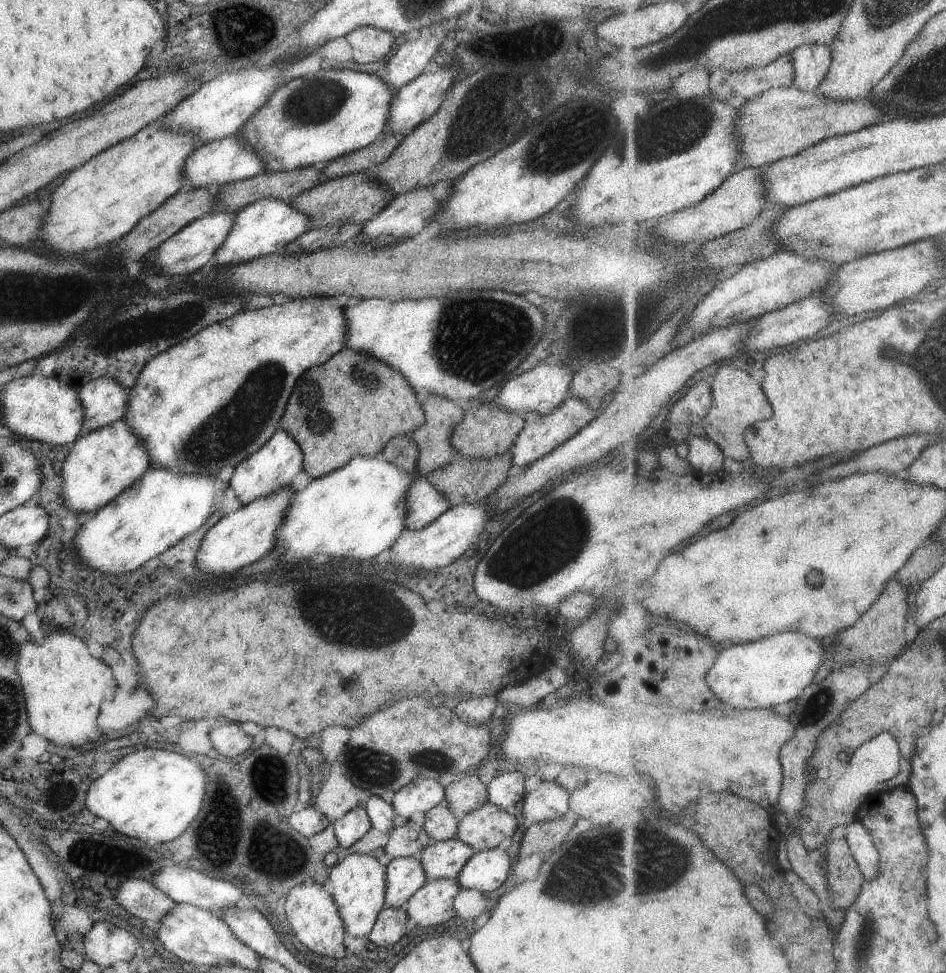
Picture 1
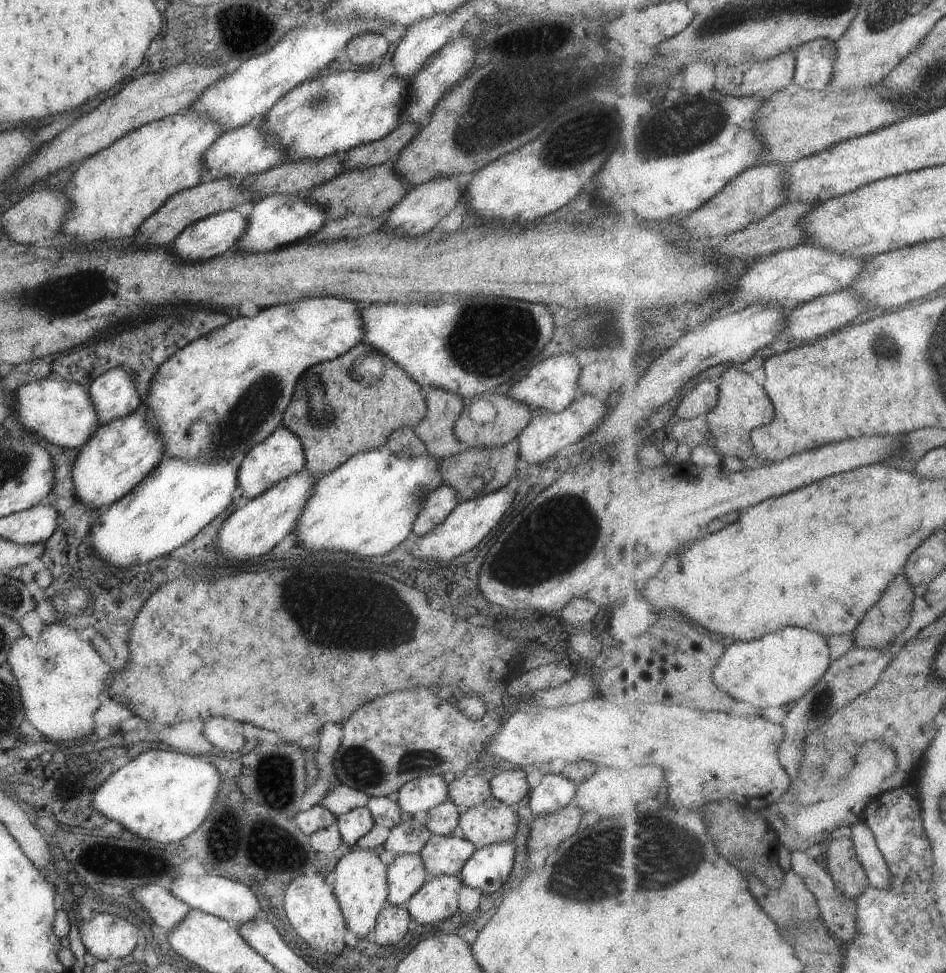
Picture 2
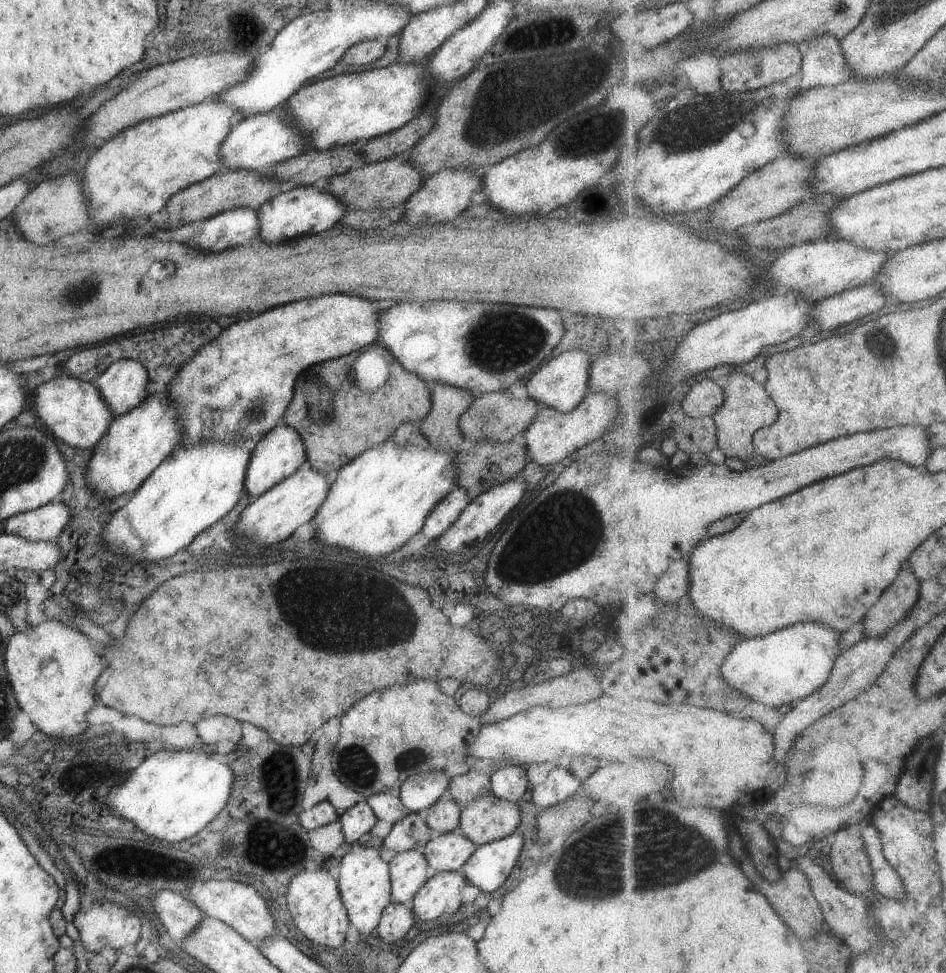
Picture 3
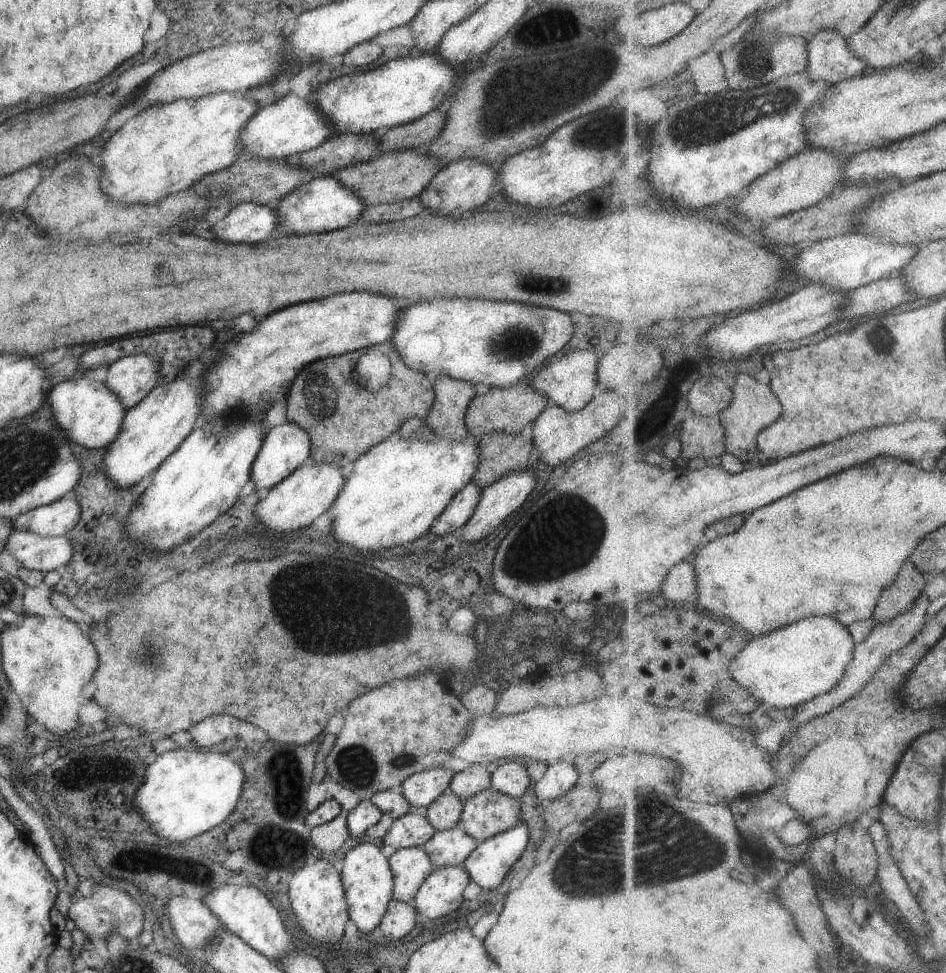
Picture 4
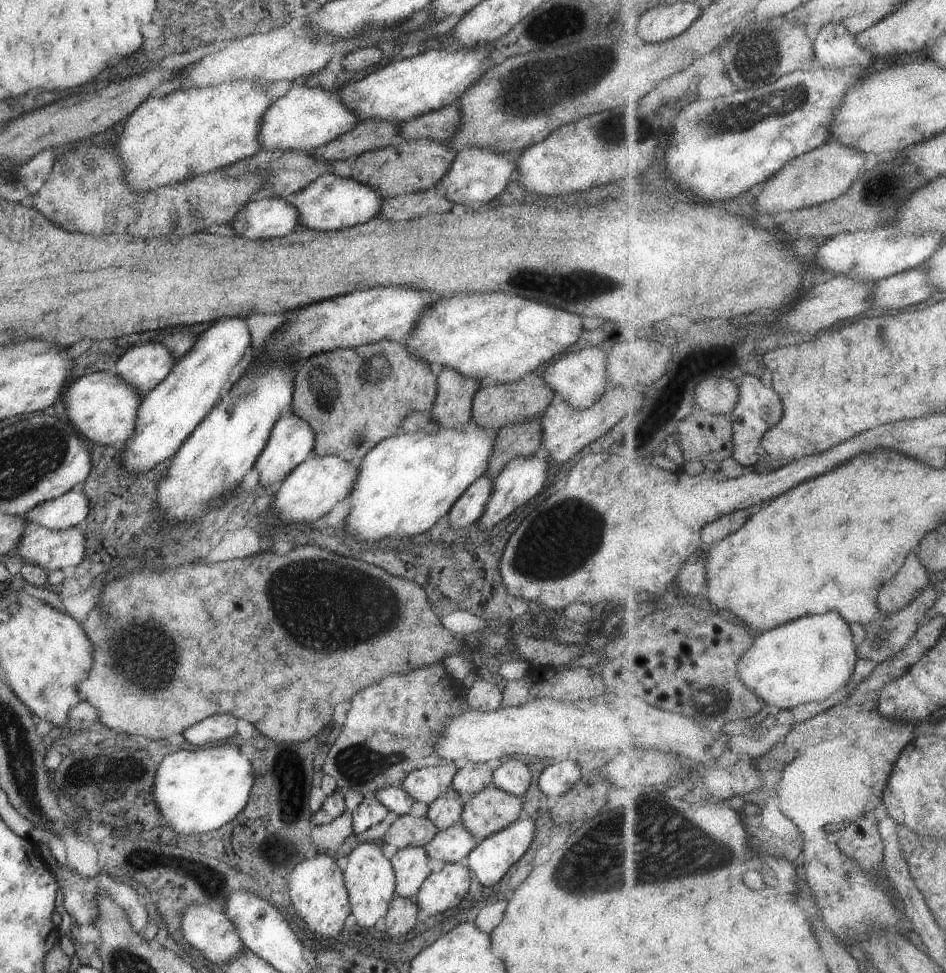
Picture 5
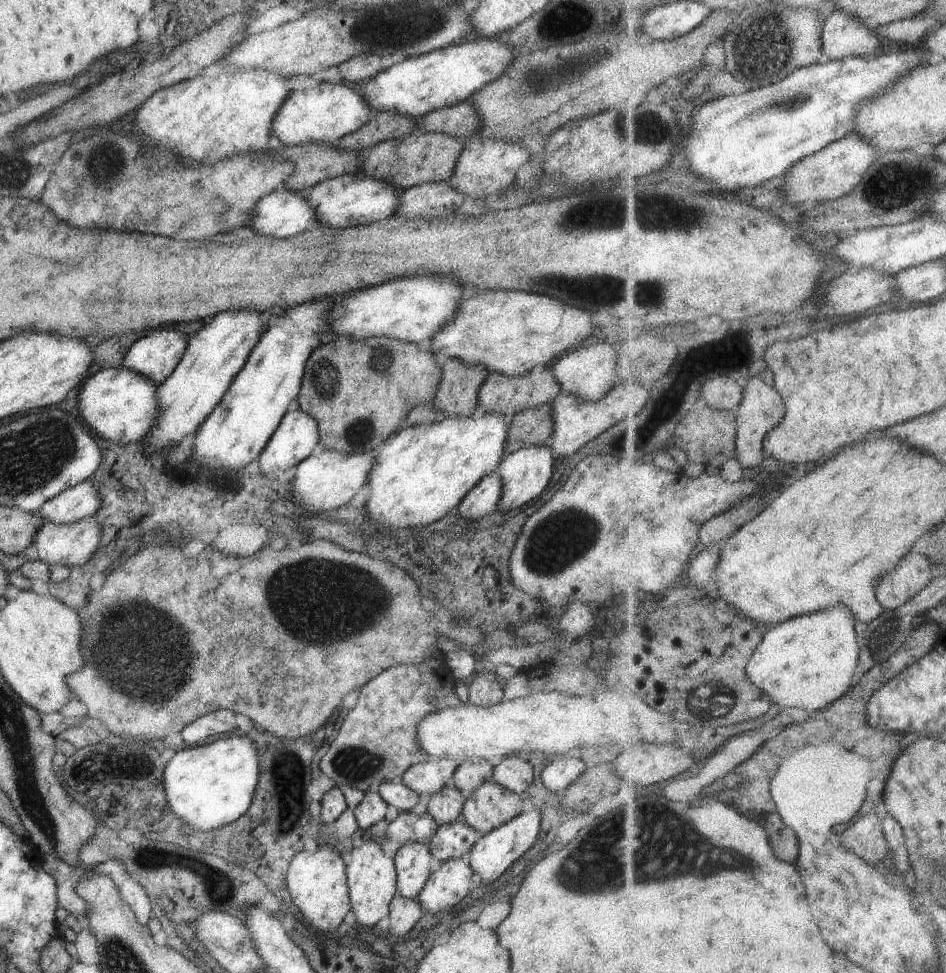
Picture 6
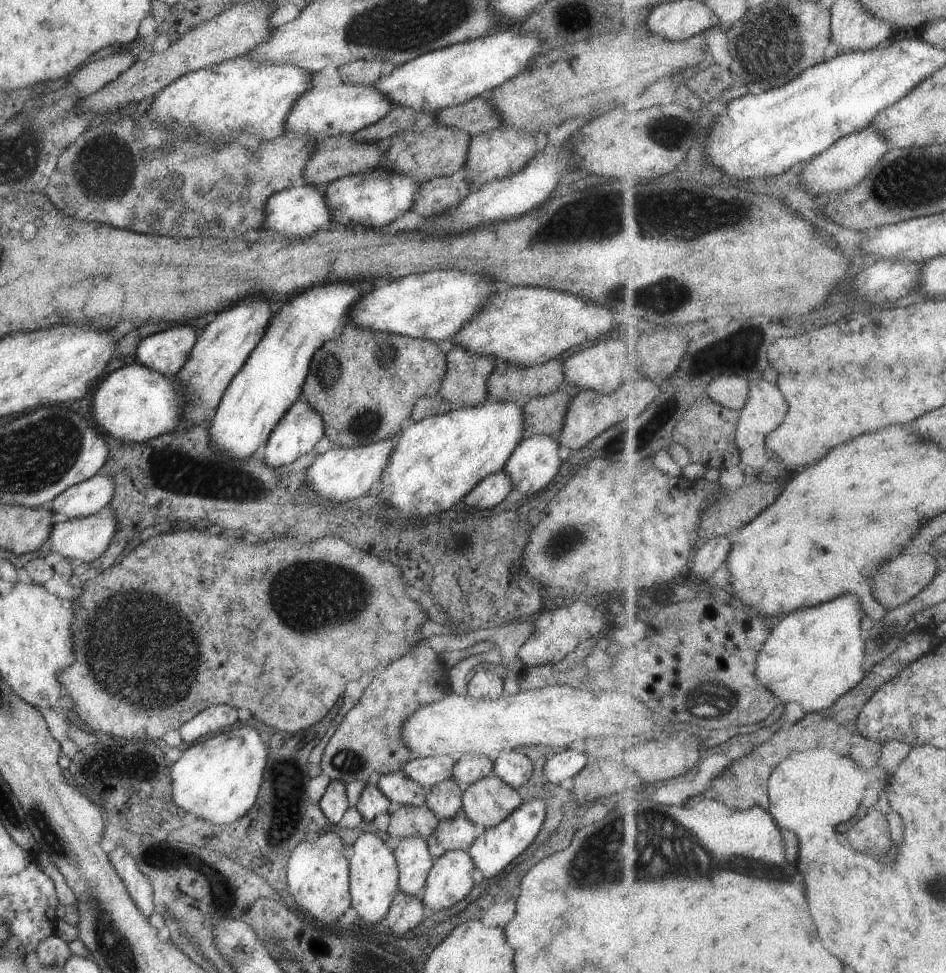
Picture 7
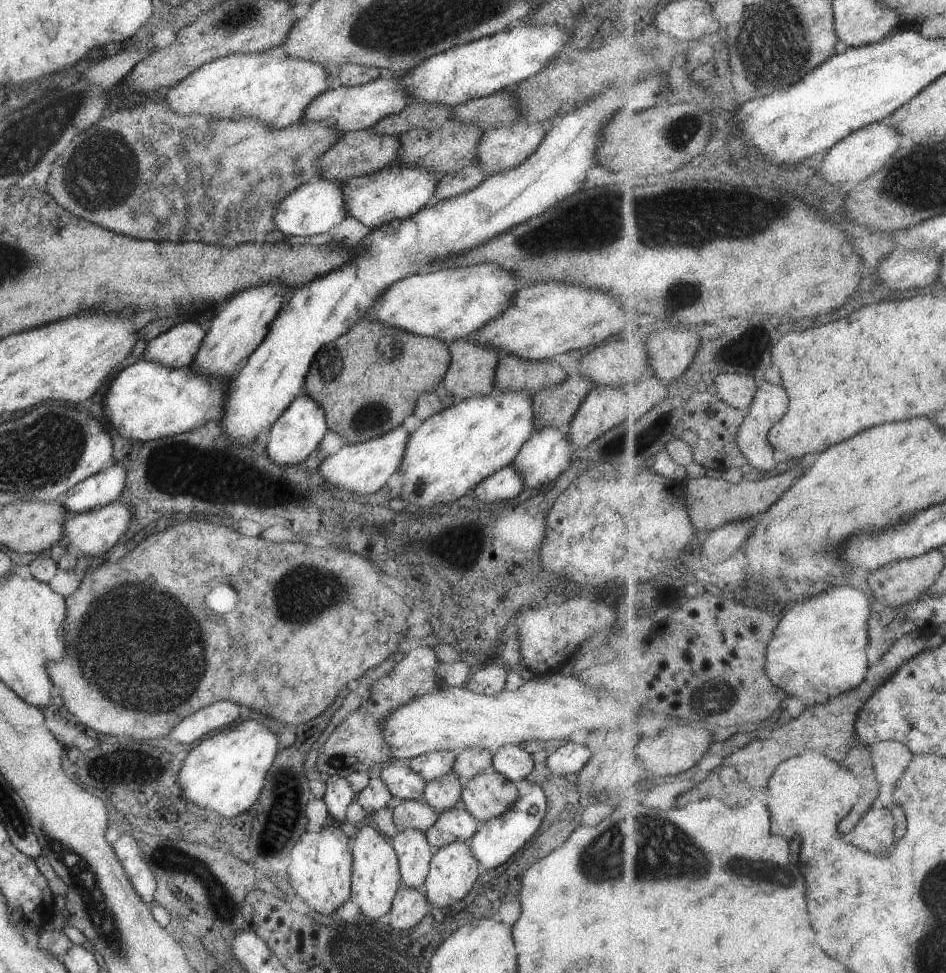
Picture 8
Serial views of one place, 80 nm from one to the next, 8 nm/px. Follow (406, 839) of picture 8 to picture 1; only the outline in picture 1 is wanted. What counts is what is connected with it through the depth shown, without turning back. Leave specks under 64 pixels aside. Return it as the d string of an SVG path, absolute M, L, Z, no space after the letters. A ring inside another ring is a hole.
M416 856L395 857L384 867L384 906L399 908L427 878Z

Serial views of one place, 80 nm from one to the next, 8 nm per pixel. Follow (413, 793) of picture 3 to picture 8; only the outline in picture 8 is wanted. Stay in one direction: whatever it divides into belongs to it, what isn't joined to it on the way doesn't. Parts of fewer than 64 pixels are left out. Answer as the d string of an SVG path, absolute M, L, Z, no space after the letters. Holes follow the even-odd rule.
M448 751L429 752L415 756L404 764L412 771L417 772L420 778L426 782L434 780L450 772L453 767L456 754Z

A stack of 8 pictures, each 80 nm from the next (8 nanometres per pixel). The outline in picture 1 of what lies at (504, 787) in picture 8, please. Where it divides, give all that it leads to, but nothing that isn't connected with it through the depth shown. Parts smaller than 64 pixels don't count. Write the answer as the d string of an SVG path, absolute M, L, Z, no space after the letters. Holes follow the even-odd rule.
M487 802L458 820L455 838L470 846L474 852L495 849L515 831L517 820L503 809Z

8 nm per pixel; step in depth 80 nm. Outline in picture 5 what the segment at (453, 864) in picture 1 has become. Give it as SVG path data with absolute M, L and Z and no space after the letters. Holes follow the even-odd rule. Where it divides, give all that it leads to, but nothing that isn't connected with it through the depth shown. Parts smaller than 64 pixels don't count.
M451 825L425 844L424 849L428 858L435 858L445 863L457 863L460 858L477 844L476 838L459 825Z

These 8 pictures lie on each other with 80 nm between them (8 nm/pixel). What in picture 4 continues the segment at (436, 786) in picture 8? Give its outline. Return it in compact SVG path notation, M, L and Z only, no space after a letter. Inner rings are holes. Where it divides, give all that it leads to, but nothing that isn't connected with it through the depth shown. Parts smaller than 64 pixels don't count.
M443 792L426 806L425 818L436 831L442 831L455 828L461 811L462 802L459 798L451 792Z

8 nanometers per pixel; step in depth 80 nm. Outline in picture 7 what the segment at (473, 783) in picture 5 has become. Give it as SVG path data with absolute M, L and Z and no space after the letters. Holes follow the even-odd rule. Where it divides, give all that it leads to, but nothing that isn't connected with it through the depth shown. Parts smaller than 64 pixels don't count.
M467 752L456 760L452 769L452 778L461 792L475 780L492 773L492 760L487 756L474 755Z

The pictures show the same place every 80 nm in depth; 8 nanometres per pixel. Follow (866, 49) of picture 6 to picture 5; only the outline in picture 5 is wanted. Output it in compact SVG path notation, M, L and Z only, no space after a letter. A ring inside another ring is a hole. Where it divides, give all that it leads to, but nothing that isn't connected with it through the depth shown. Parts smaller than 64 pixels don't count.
M831 23L815 31L813 34L814 53L816 59L821 63L823 69L848 69L862 67L871 70L876 61L870 56L862 45L858 44L858 36L841 23Z

